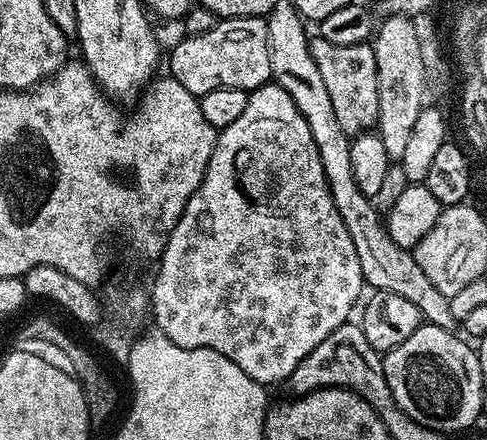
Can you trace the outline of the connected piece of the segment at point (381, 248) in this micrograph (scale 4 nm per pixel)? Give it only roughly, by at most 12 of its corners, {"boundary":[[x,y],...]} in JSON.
{"boundary":[[346,208],[362,279],[404,291],[427,321],[453,329],[447,296],[417,259],[390,237],[381,219]]}

